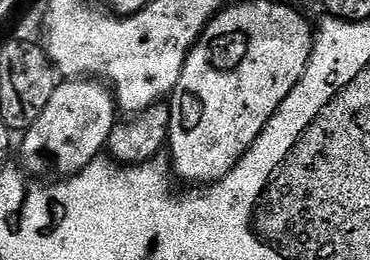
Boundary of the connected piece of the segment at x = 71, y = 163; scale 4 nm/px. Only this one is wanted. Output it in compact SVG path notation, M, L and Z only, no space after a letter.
M89 77L59 82L44 113L40 113L40 117L36 117L36 121L21 136L23 163L21 166L34 175L50 175L46 177L79 175L91 161L106 151L106 142L116 122L114 111L116 112L114 93L105 82Z

